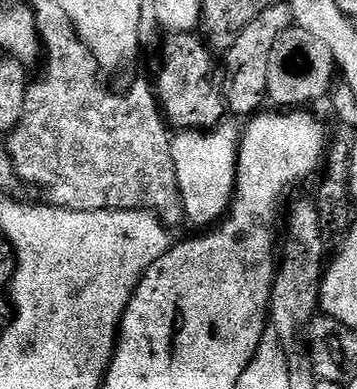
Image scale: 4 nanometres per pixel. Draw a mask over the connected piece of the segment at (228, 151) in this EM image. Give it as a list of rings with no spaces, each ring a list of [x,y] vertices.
[[[222,124],[211,130],[183,130],[172,135],[171,156],[175,164],[177,187],[181,193],[181,203],[185,205],[185,217],[201,228],[209,228],[220,223],[230,213],[233,195],[237,193],[237,150],[241,146],[242,131]]]

